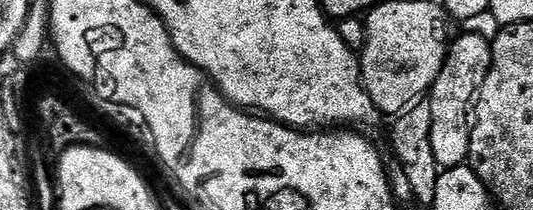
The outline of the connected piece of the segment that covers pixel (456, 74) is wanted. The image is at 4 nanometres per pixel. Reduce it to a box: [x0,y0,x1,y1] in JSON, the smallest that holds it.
[426,35,492,169]

